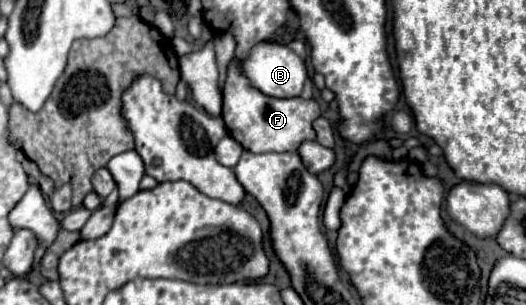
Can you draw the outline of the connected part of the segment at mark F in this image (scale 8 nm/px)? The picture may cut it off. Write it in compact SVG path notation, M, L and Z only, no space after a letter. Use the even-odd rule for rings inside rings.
M232 59L226 71L224 83L224 109L222 119L226 123L228 133L252 153L268 153L268 151L296 151L302 141L312 141L312 119L320 117L320 105L310 99L304 101L302 97L294 99L274 99L252 87L250 79L242 71L242 61Z

